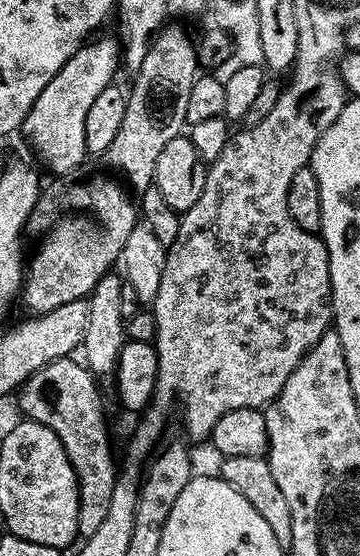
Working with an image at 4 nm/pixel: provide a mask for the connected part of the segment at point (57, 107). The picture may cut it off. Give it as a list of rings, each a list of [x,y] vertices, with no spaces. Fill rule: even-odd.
[[[115,37],[104,38],[101,42],[89,41],[62,64],[62,68],[42,88],[38,100],[24,117],[22,134],[28,137],[32,150],[53,170],[53,175],[68,176],[79,171],[88,154],[86,148],[86,116],[94,99],[107,86],[113,85],[116,69],[122,66],[122,47]]]

